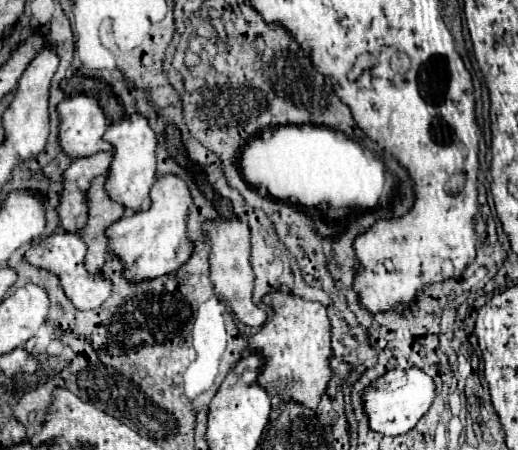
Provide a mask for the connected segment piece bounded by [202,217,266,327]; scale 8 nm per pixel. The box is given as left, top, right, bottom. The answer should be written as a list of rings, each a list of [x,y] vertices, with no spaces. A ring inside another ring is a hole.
[[[228,219],[228,221],[208,221],[202,225],[204,235],[208,235],[212,243],[212,251],[208,257],[210,263],[210,281],[214,285],[214,293],[220,297],[226,307],[236,315],[236,319],[250,327],[260,327],[266,321],[266,313],[252,303],[252,265],[250,265],[250,229],[242,225],[242,221]]]

